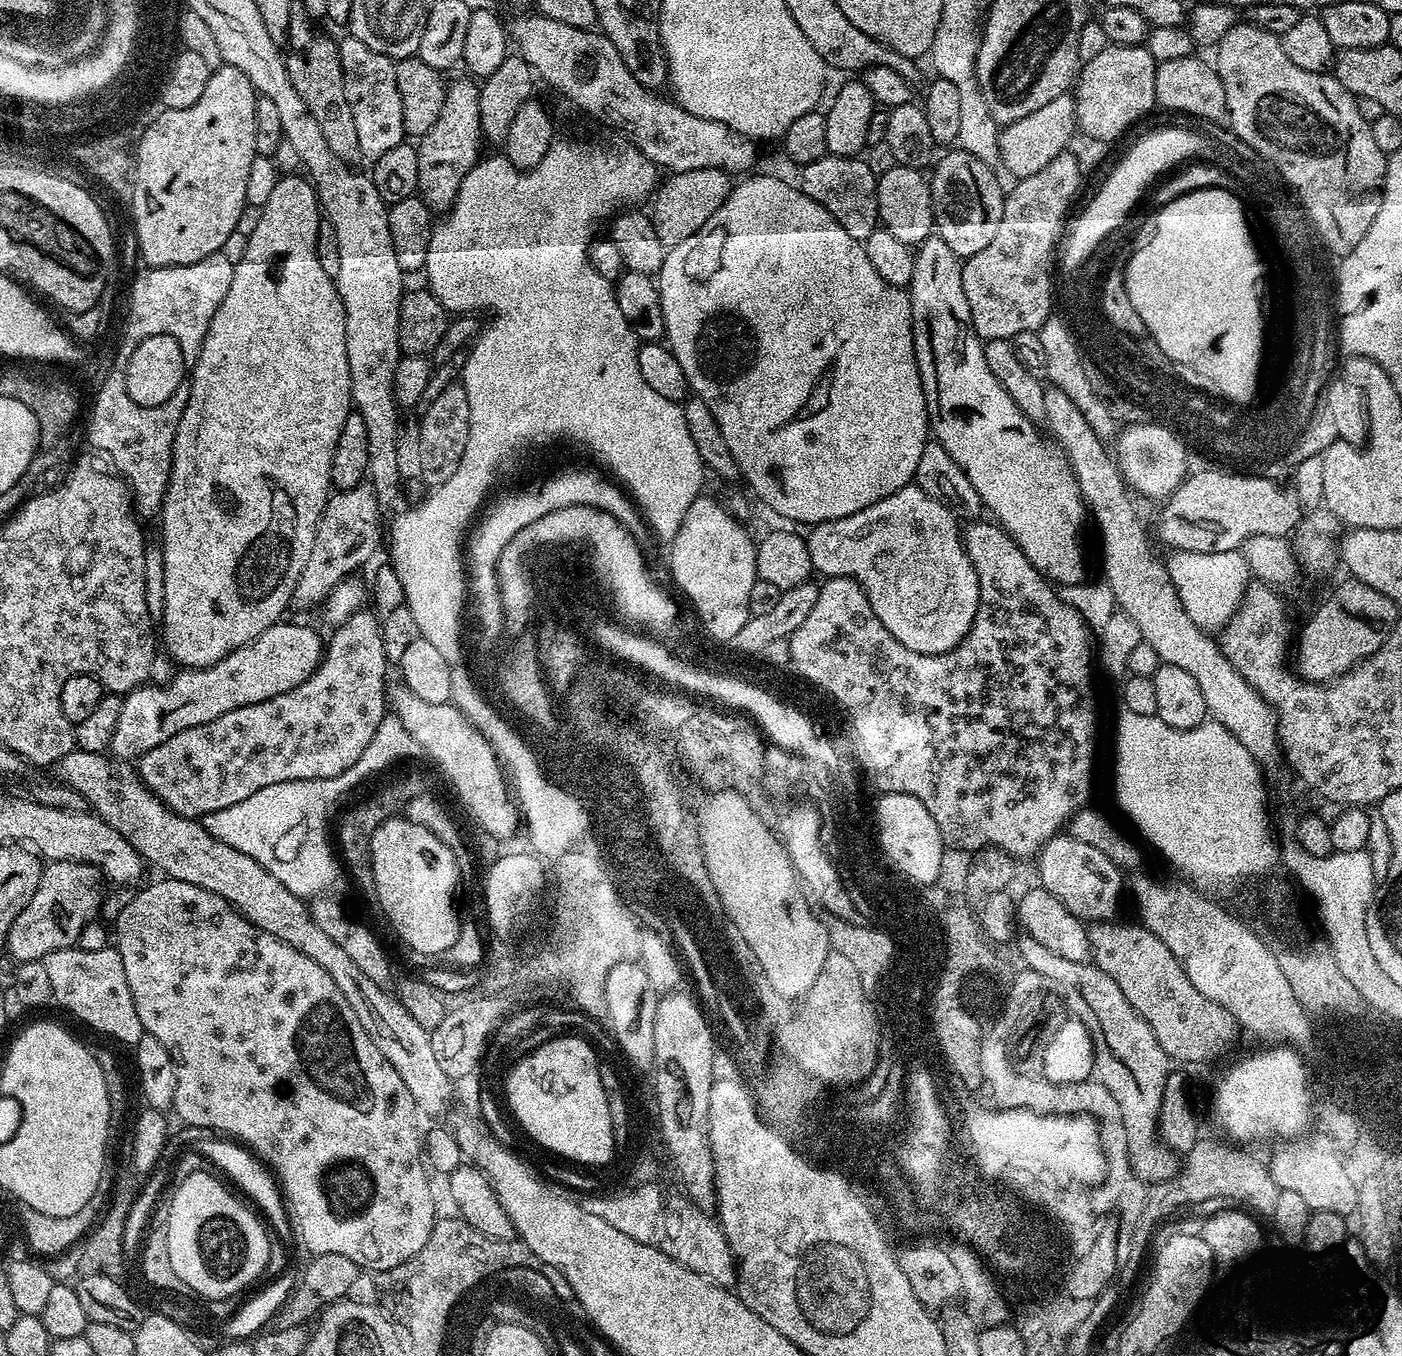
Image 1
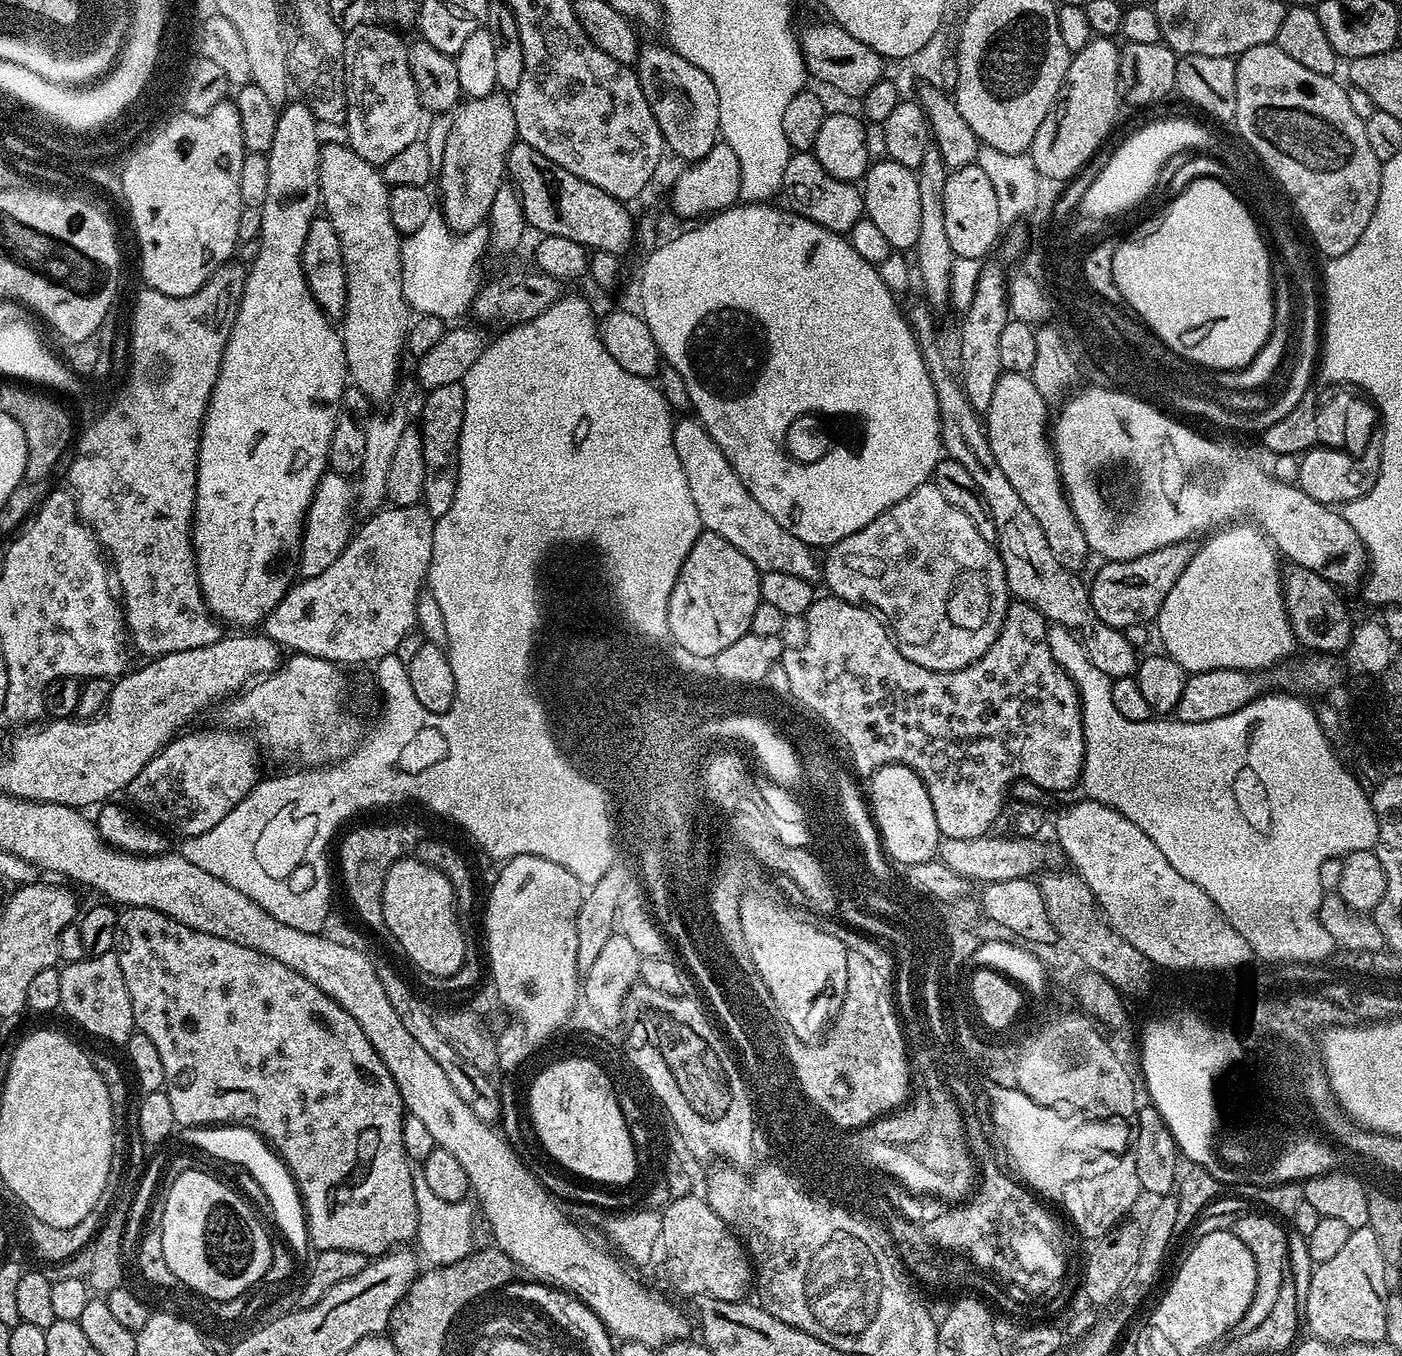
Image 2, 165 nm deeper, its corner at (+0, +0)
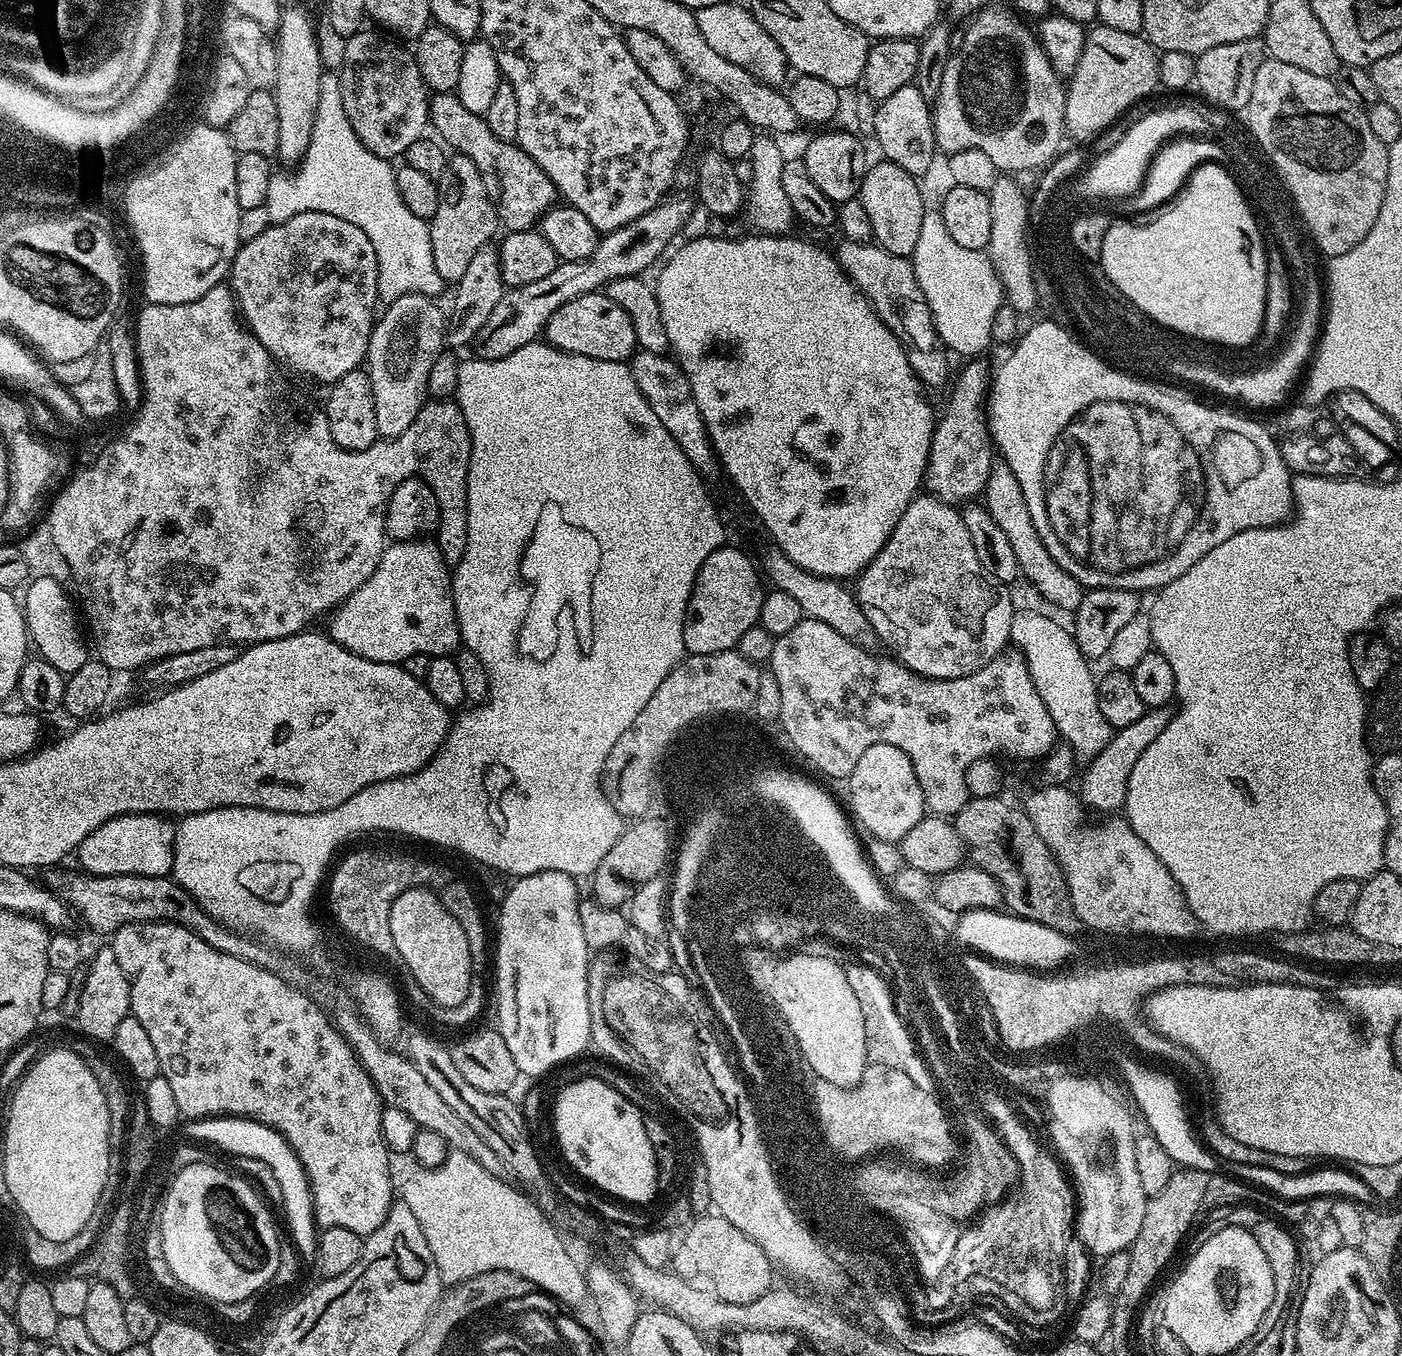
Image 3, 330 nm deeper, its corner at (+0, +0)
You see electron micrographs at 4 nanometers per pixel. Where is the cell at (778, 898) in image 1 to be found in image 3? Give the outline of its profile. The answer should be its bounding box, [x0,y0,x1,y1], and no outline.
[760,952,870,1088]

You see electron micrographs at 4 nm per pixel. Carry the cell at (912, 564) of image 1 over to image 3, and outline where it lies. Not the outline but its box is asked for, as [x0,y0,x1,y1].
[854,494,1014,680]

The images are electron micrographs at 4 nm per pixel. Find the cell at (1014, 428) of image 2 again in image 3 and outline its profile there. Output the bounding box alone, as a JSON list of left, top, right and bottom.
[982,462,1085,614]

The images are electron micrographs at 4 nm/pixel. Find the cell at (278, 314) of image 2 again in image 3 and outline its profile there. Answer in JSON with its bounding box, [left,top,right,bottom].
[274,5,326,162]

